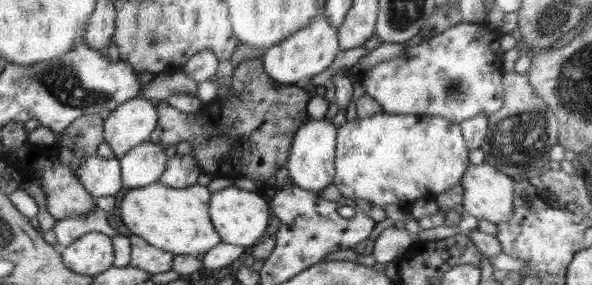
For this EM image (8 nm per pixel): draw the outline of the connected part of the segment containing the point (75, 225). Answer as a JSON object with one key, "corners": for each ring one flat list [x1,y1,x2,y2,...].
{"corners":[[95,207,95,210,89,214,76,215,72,218,60,219,55,222,53,233,57,238,56,245,67,247,73,243,78,237,89,233,90,231,99,231,112,238,117,235,117,230,111,228,108,224,107,213,104,209]]}

